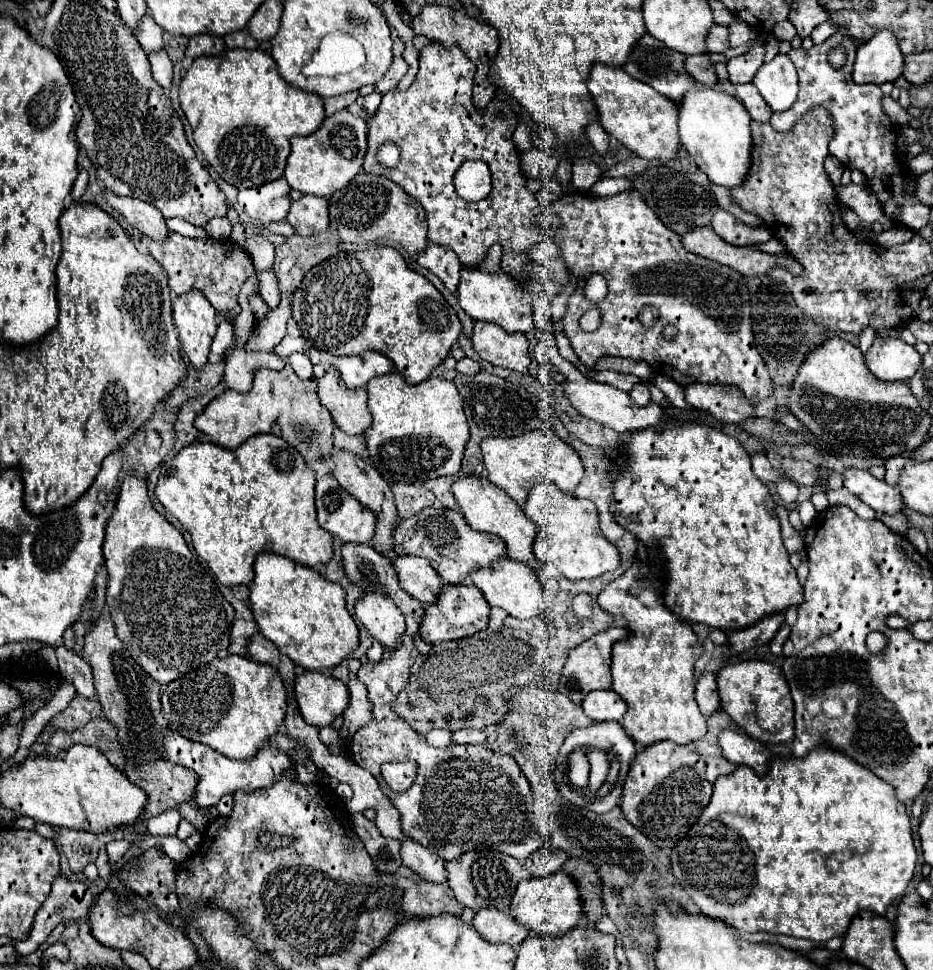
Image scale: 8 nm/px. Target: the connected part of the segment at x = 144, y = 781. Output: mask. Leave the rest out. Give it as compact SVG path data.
M164 759L122 769L122 773L148 795L146 807L140 815L142 821L156 817L178 803L190 801L190 795L194 795L194 775Z

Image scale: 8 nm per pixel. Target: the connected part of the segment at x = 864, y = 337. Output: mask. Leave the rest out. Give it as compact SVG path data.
M866 327L866 329L862 331L859 337L859 348L863 354L866 354L872 346L875 337L876 333L871 327Z

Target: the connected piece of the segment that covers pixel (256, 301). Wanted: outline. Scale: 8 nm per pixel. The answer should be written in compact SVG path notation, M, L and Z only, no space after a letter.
M260 295L250 297L250 305L252 305L252 311L254 311L256 321L258 321L258 319L264 319L264 315L270 311L270 309L268 309L268 305L264 303L264 299L262 299Z

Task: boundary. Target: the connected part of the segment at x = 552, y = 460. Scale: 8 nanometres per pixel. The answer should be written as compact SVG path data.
M548 429L528 431L524 435L510 437L510 439L490 437L490 439L484 439L480 447L482 447L488 479L496 487L500 487L510 499L514 499L520 507L528 499L526 491L534 487L538 481L548 479L548 481L554 481L562 491L574 493L576 485L584 475L584 465L580 455L568 443L564 443L556 433Z

